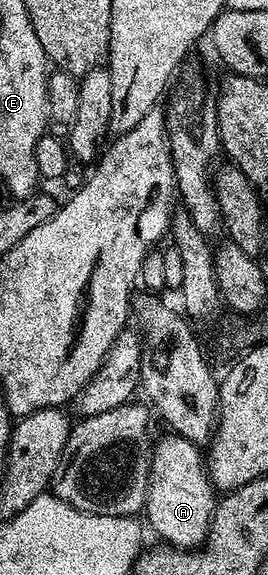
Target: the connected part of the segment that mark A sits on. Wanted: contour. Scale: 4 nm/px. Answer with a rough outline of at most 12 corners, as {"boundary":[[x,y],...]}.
{"boundary":[[154,441],[145,517],[164,545],[207,539],[217,490],[200,445]]}

